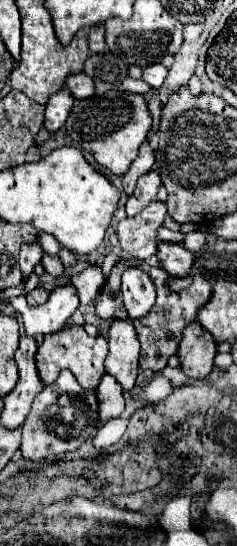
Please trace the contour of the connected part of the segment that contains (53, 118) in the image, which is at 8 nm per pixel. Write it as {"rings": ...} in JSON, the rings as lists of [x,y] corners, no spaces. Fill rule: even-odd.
{"rings":[[[63,87],[59,93],[51,95],[51,99],[47,103],[47,111],[45,111],[45,129],[51,133],[59,131],[65,125],[71,107],[73,107],[73,95],[71,95],[71,91],[67,91],[67,87]]]}

